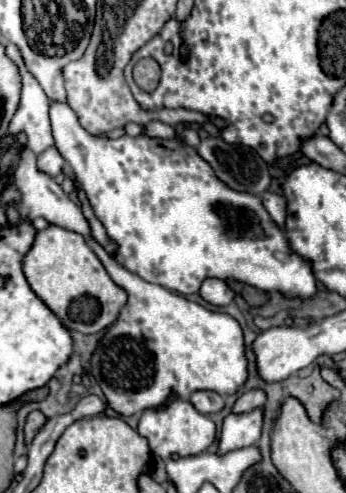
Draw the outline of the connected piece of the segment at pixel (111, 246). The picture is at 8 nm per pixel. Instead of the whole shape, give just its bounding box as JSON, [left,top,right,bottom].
[65,172,117,256]

